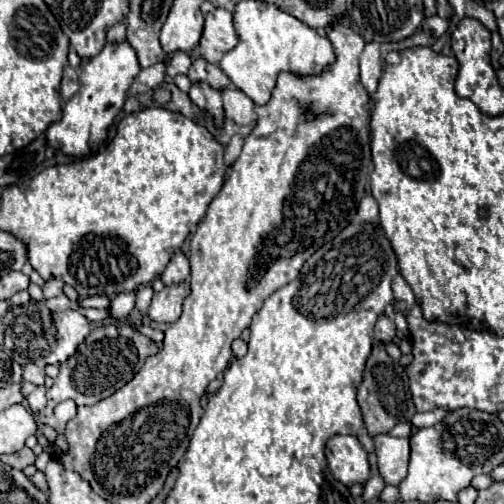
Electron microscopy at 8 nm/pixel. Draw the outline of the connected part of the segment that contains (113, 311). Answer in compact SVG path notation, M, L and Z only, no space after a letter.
M122 292L122 294L116 294L108 306L110 310L110 318L112 320L122 320L126 318L134 308L134 292Z

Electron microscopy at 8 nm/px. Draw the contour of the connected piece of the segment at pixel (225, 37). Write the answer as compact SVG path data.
M214 8L206 14L204 32L198 42L198 54L208 62L220 62L220 58L232 50L238 42L238 34L234 30L232 12L224 8Z

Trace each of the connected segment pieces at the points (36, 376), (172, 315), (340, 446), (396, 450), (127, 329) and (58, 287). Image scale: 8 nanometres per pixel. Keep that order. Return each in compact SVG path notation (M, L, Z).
M32 362L24 366L24 380L26 380L26 382L32 382L32 384L40 386L40 384L44 384L44 378L46 378L44 368L40 368L40 366L32 364Z
M186 282L182 284L174 284L174 286L166 286L162 292L156 292L152 298L152 304L148 308L148 316L154 322L166 322L172 324L180 318L182 314L182 302L188 296L190 286Z
M332 436L326 444L326 460L332 476L344 486L364 484L370 478L368 454L356 436Z
M380 434L374 438L378 470L386 484L400 484L408 470L408 454L410 454L410 438L392 438L388 434Z
M128 324L96 326L88 334L88 338L78 346L76 354L68 358L64 364L60 364L60 374L54 380L54 386L48 390L46 406L54 408L56 404L64 400L74 400L78 406L96 404L112 396L124 384L128 384L134 378L134 374L142 368L146 356L156 354L156 352L158 352L158 346Z
M52 278L52 280L48 280L48 282L42 286L42 290L44 290L44 298L52 298L52 296L62 294L62 286L64 286L64 282L62 282L60 278Z

